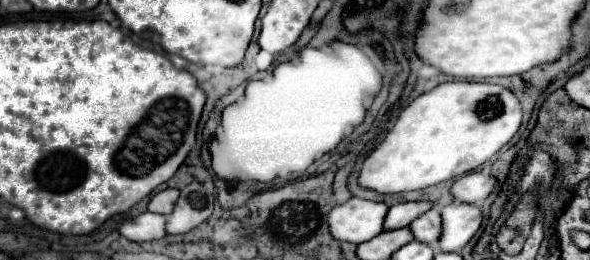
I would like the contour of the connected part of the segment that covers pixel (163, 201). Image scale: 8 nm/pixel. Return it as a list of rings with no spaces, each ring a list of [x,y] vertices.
[[[174,188],[162,190],[162,192],[158,192],[158,194],[150,200],[148,210],[150,210],[150,212],[156,212],[156,214],[164,214],[164,216],[168,216],[168,214],[172,212],[172,208],[174,208],[178,196],[180,196],[180,192],[174,190]]]

